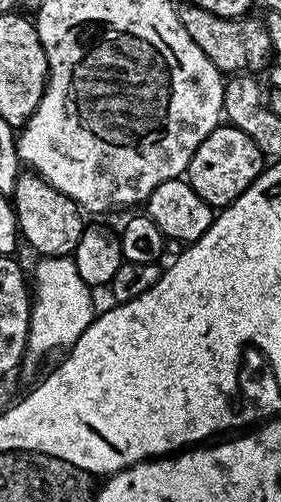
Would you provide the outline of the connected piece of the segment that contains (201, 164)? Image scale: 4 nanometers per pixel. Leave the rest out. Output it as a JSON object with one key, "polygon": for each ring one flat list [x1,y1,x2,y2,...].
{"polygon":[[226,122,214,128,204,142,192,154,190,165,186,167,185,179,189,181,192,190,196,192,214,210,221,210,229,206,252,182,261,174,264,167,264,157,260,146,244,134,244,130,235,128]]}

